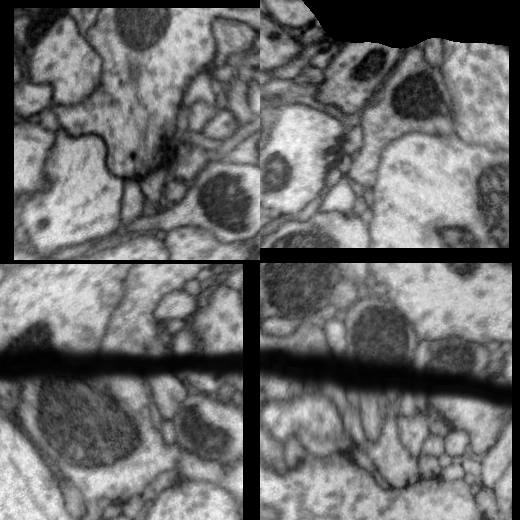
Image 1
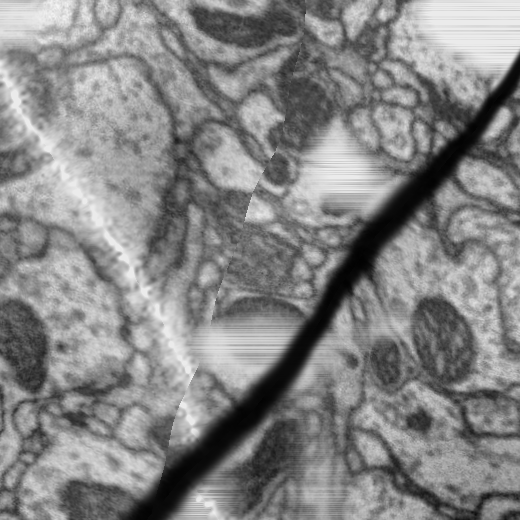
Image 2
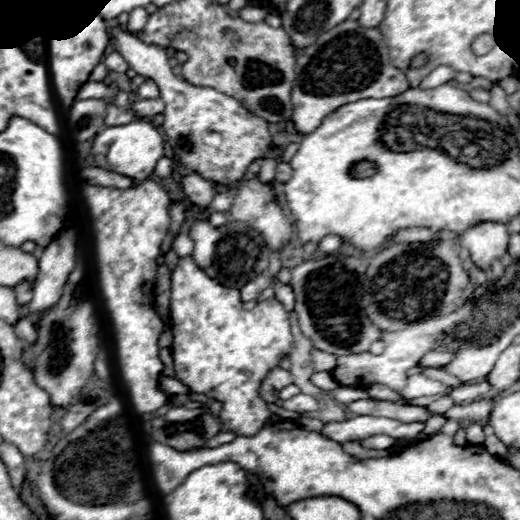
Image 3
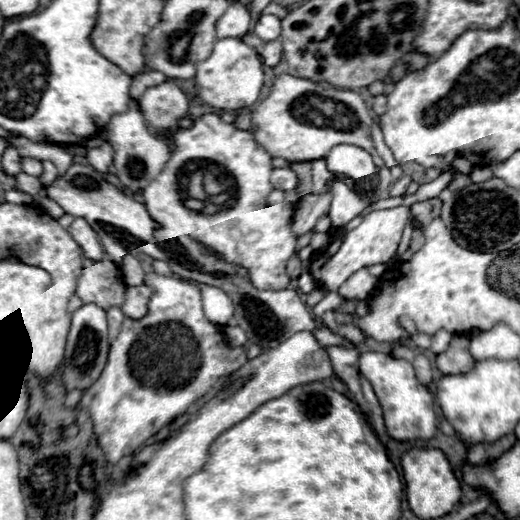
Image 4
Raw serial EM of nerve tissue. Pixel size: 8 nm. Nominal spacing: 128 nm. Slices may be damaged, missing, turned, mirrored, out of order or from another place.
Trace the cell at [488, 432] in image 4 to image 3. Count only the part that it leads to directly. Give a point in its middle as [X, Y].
[356, 429]

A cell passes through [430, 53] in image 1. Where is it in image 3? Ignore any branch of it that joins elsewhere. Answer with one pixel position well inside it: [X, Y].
[372, 9]

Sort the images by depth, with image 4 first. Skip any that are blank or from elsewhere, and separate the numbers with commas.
4, 3, 1, 2

